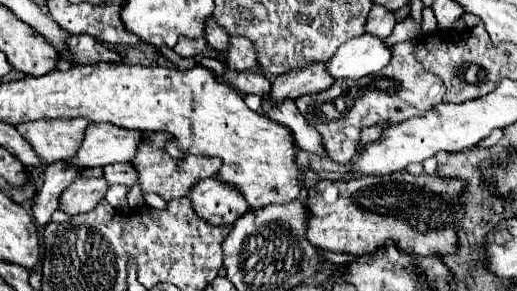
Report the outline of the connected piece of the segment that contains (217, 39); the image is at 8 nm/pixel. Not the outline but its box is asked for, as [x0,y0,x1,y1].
[204,18,230,52]

